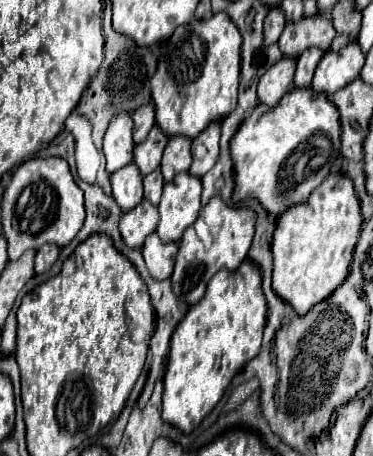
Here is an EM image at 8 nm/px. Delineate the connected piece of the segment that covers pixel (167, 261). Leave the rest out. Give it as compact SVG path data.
M156 233L146 237L142 255L150 275L158 281L168 279L174 269L174 255L178 253L178 243L162 243Z

